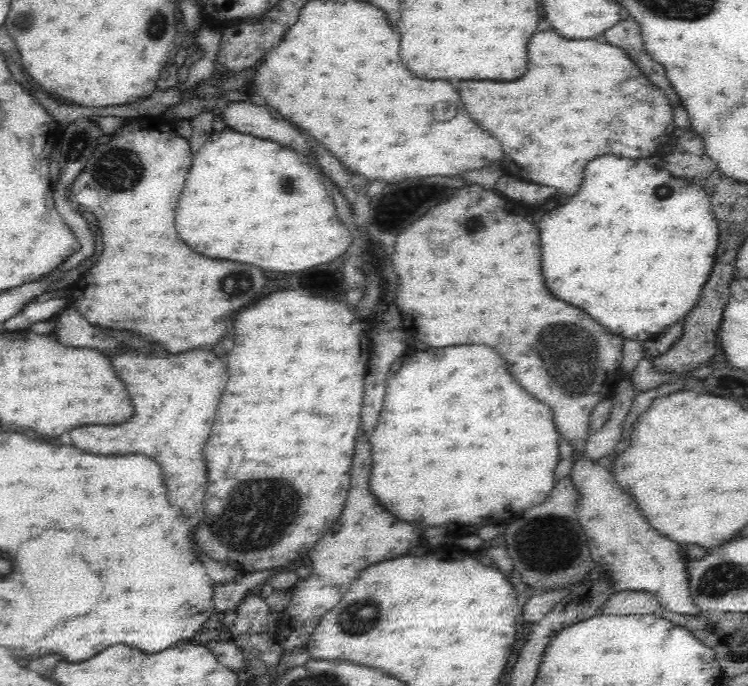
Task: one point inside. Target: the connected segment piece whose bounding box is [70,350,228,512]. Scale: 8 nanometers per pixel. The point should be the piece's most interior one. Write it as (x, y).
(174, 406)

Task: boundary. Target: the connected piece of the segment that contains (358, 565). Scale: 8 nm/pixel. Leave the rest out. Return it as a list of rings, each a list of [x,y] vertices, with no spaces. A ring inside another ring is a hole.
[[[358,438],[354,464],[352,464],[352,484],[344,504],[344,510],[338,522],[332,526],[330,536],[324,536],[314,550],[308,552],[312,560],[312,574],[304,574],[292,590],[293,598],[282,613],[274,615],[280,622],[276,624],[276,634],[268,634],[268,639],[277,640],[282,652],[288,652],[306,646],[319,620],[330,613],[346,594],[356,576],[380,560],[394,560],[398,556],[408,556],[410,548],[418,546],[422,540],[422,528],[410,522],[402,522],[390,512],[386,512],[380,500],[370,492],[368,480],[372,470],[372,454],[370,444],[364,438]],[[392,536],[392,538],[388,538]],[[306,578],[306,580],[304,580]]]

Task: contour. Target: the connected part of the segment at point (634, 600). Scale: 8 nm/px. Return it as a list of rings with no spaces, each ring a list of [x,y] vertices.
[[[617,592],[598,607],[595,616],[628,616],[662,613],[654,597],[646,592]]]

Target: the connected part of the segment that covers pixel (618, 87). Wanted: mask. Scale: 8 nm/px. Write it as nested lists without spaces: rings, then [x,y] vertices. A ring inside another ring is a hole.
[[[538,32],[538,34],[534,34],[532,38],[530,38],[530,42],[528,42],[528,72],[522,76],[522,78],[518,78],[518,80],[514,80],[514,82],[482,82],[482,80],[478,80],[478,82],[472,82],[472,80],[466,80],[466,82],[460,82],[460,86],[458,86],[458,94],[460,94],[460,98],[462,98],[462,102],[464,102],[464,106],[466,106],[466,110],[468,110],[468,114],[470,114],[470,118],[482,128],[482,130],[486,130],[486,132],[490,132],[500,144],[502,144],[502,150],[504,150],[504,154],[518,166],[518,172],[526,172],[526,176],[522,176],[524,180],[528,180],[528,182],[534,182],[534,184],[540,184],[540,186],[552,186],[552,188],[558,188],[558,190],[562,190],[564,194],[576,194],[578,192],[578,184],[582,182],[582,172],[584,172],[584,164],[588,164],[590,160],[594,160],[594,158],[598,158],[598,156],[606,156],[606,154],[614,154],[614,156],[620,156],[620,158],[642,158],[642,156],[648,156],[648,154],[652,154],[660,144],[666,144],[670,138],[672,138],[672,130],[674,130],[674,124],[668,124],[668,122],[672,122],[672,108],[628,108],[628,106],[654,106],[654,100],[656,100],[656,96],[654,96],[654,88],[650,86],[650,82],[632,66],[632,62],[626,58],[626,54],[622,54],[622,50],[618,50],[618,48],[614,48],[614,46],[610,46],[610,44],[600,44],[600,42],[596,42],[596,40],[601,40],[600,38],[592,40],[564,40],[562,36],[558,36],[558,34],[554,34],[554,32]]]

